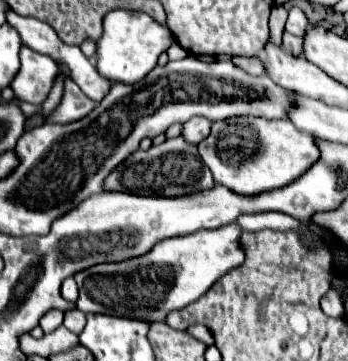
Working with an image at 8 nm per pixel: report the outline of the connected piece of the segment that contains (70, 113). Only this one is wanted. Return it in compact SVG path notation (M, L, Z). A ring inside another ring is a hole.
M66 66L61 67L61 72L65 76L63 98L61 98L59 106L47 116L47 122L69 124L69 122L77 122L79 118L85 118L95 108L95 102L91 98L87 98L79 90L79 86L69 78L69 71Z

